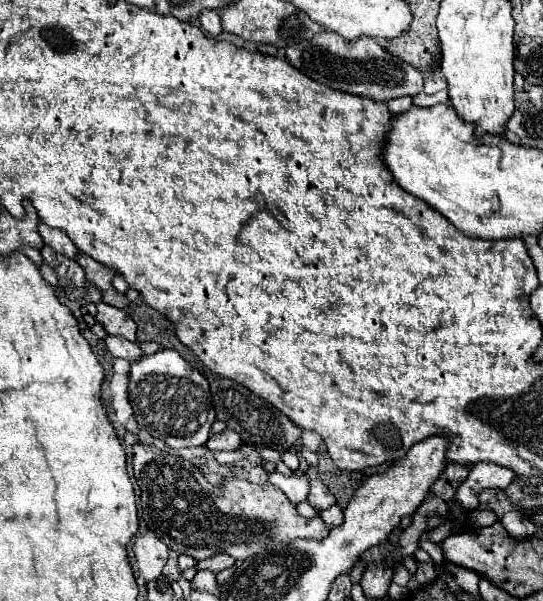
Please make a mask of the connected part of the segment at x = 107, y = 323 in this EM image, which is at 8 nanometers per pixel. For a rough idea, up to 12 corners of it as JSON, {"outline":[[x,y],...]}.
{"outline":[[101,301],[97,323],[107,335],[135,341],[135,323],[125,311]]}

